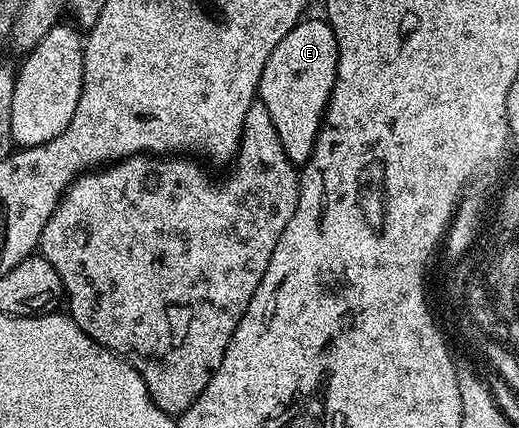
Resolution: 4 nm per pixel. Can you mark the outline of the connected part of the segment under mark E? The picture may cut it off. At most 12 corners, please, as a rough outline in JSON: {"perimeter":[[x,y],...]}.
{"perimeter":[[324,18],[275,45],[259,101],[294,165],[313,155],[337,81]]}

